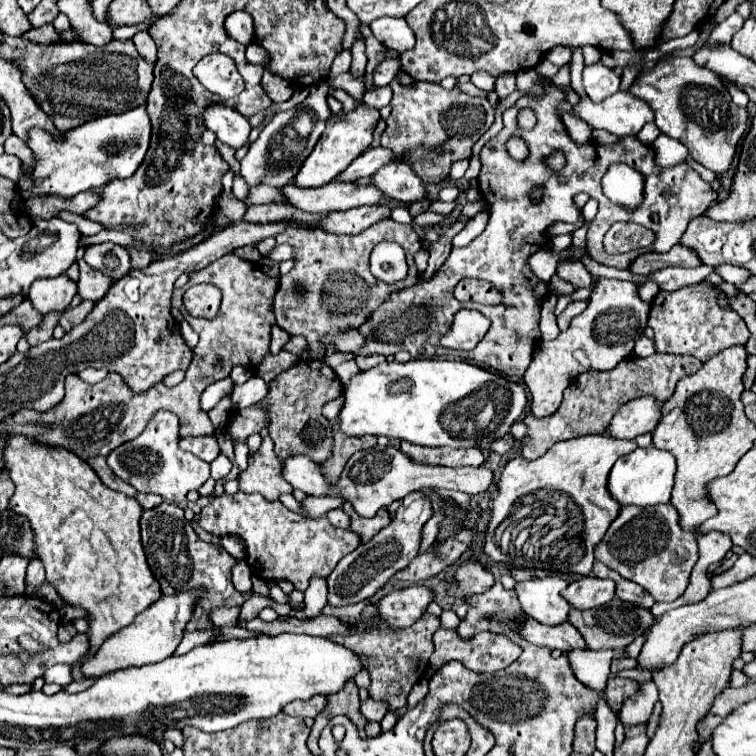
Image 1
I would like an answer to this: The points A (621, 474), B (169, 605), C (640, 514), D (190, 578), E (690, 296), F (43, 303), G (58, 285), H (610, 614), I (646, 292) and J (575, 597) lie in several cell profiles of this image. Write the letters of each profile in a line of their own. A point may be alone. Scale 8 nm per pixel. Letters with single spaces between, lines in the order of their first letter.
A
B
C
D
E
F G
H
I
J

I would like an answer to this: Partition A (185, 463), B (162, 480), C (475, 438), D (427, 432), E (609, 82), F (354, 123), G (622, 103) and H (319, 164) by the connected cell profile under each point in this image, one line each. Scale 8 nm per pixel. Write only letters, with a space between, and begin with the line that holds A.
A B
C D
E
F H
G

